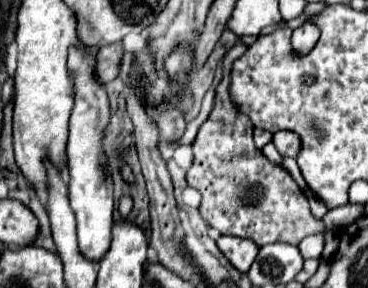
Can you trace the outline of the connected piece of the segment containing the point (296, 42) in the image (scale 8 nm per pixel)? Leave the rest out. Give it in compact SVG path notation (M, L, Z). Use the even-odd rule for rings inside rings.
M310 22L296 28L292 32L292 50L294 50L294 54L298 54L298 56L308 54L314 48L314 44L318 42L318 36L320 36L320 30Z

